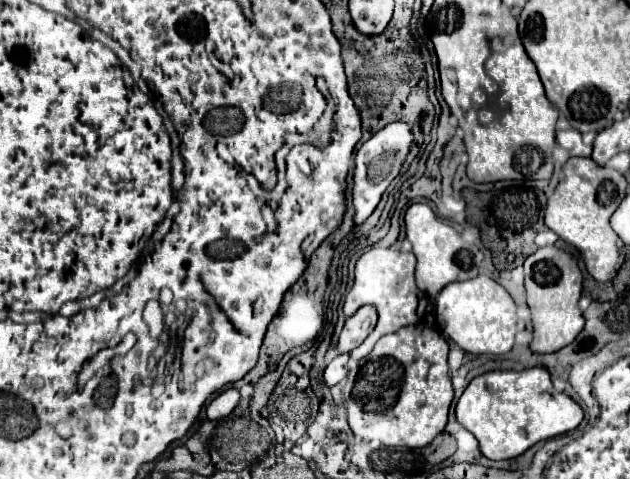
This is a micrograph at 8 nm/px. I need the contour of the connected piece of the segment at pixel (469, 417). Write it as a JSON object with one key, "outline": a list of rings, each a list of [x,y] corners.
{"outline":[[[538,366],[538,368],[526,368],[526,370],[494,370],[494,372],[486,372],[478,378],[474,378],[468,388],[464,390],[462,398],[458,400],[458,406],[456,406],[456,418],[458,422],[470,430],[476,440],[480,442],[480,452],[490,458],[490,460],[508,460],[508,458],[516,458],[520,454],[524,454],[530,446],[542,442],[542,440],[548,440],[548,438],[554,438],[554,436],[560,436],[568,430],[574,430],[582,418],[584,418],[584,412],[582,408],[578,406],[576,400],[572,400],[568,394],[560,394],[554,390],[552,386],[552,380],[550,380],[550,374],[546,368]]]}

